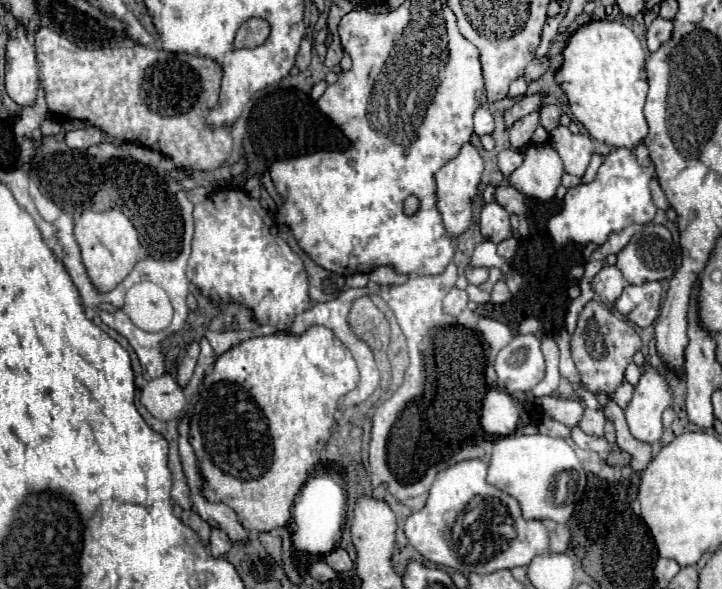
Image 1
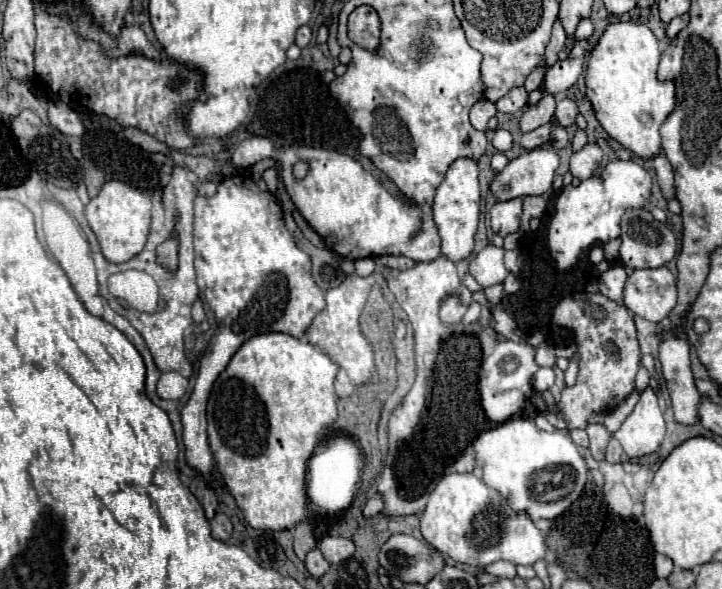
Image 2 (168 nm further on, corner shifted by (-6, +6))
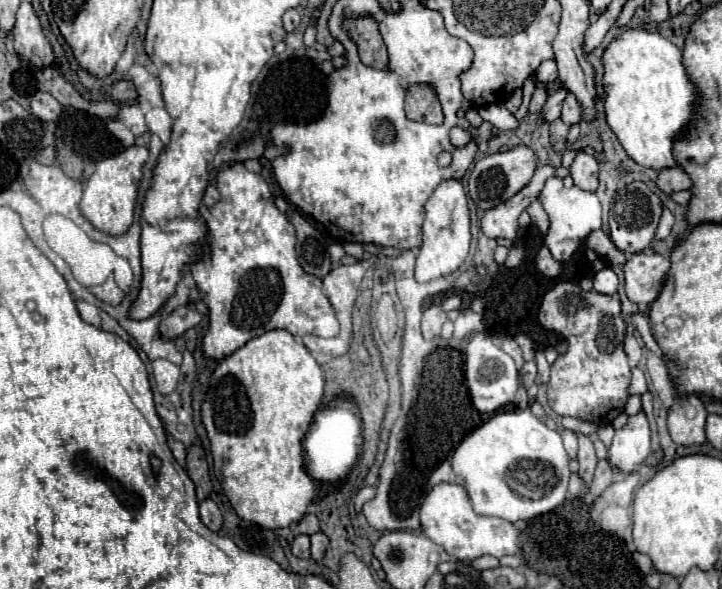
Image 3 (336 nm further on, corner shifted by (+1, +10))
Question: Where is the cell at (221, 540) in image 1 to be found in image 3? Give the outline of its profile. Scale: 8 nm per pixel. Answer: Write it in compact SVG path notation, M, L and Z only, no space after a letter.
M207 498L207 500L199 502L199 510L201 510L201 520L203 520L203 524L205 524L209 530L219 532L219 530L221 530L221 524L223 524L223 518L221 518L221 512L219 512L217 504L215 504L211 498Z

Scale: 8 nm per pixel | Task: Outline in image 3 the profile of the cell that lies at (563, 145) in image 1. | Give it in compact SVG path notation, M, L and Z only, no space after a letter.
M577 152L577 158L573 160L569 172L571 172L571 178L575 182L575 186L579 186L581 190L597 190L597 162L591 154L585 154L585 152Z

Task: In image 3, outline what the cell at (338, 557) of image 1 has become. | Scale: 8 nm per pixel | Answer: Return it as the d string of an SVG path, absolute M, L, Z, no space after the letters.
M317 532L311 536L311 558L321 562L325 556L325 550L329 546L329 538L323 532Z

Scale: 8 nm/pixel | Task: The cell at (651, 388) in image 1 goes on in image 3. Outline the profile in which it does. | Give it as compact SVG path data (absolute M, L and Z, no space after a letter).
M645 412L629 416L627 424L615 430L613 444L609 448L609 462L617 466L623 474L633 472L651 452L651 428Z

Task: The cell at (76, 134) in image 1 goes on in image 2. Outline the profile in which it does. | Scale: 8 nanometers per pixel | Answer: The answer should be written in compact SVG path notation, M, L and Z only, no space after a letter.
M50 102L48 104L48 120L62 134L70 134L70 136L82 136L84 134L84 124L82 124L80 116L74 110L70 110L66 104Z

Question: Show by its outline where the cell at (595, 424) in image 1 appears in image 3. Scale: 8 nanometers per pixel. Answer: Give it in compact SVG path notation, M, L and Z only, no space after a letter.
M579 436L579 454L577 454L577 460L579 460L579 474L589 484L591 478L593 478L595 466L597 466L595 448L593 448L593 442L591 442L589 436Z

